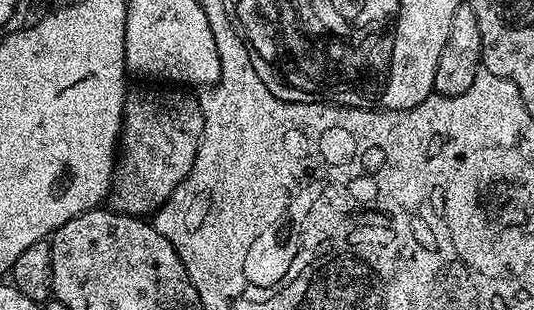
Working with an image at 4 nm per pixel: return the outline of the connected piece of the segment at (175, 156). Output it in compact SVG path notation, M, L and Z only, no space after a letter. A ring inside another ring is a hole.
M177 87L157 88L161 89L130 92L121 110L119 156L107 201L116 212L127 213L130 217L152 214L165 204L191 171L201 142L203 115L200 100L189 94L192 92Z

